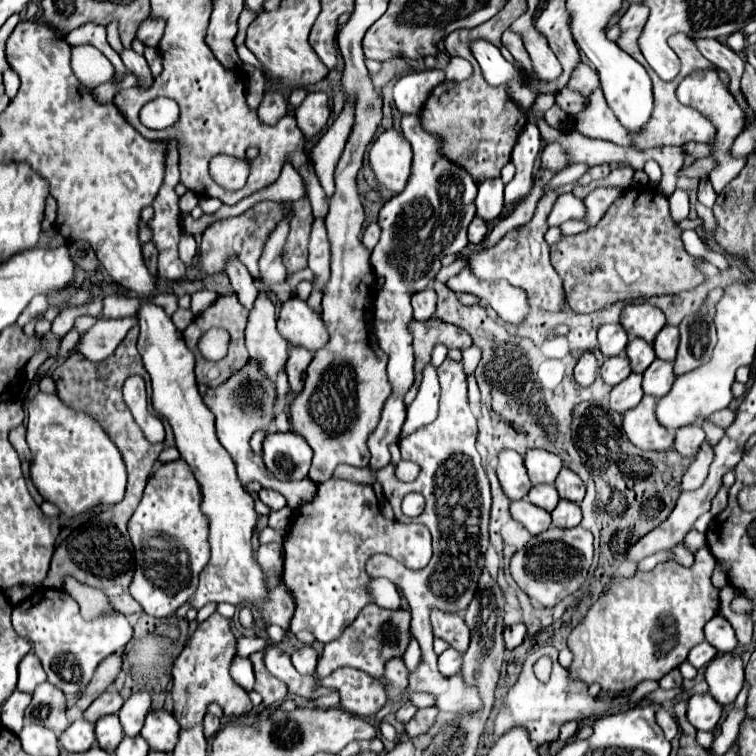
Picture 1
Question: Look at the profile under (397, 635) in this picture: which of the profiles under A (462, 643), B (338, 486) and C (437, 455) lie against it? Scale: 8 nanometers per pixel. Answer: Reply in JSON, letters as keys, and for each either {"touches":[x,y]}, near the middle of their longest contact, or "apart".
{"A":"apart","B":{"touches":[349,624]},"C":{"touches":[410,620]}}

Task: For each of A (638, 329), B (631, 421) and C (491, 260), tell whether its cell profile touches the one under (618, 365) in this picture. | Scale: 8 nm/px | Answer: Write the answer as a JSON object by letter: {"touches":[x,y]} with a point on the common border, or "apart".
{"A":"apart","B":"apart","C":"apart"}

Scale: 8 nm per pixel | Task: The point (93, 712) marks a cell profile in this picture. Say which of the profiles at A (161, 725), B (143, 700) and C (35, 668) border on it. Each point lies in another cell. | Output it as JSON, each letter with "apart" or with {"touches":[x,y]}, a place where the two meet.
{"A":"apart","B":{"touches":[121,706]},"C":"apart"}

